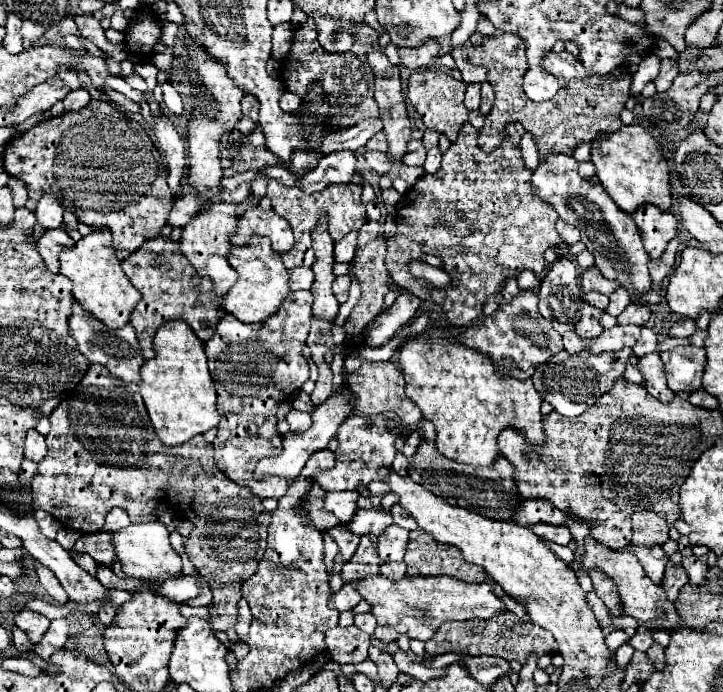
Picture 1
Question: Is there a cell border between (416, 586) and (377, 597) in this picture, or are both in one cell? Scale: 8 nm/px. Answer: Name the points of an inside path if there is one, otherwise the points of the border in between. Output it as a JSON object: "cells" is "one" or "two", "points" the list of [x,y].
{"cells":"one","points":[[398,597]]}

